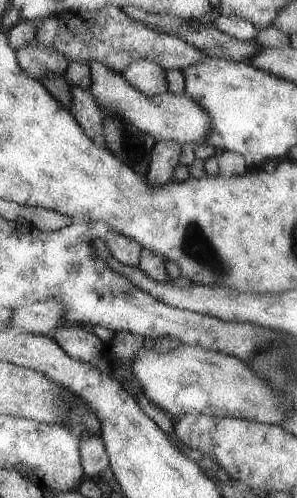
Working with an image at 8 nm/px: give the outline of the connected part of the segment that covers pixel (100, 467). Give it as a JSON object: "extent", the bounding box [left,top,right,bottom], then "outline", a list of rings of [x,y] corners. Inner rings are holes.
{"extent":[80,435,109,480],"outline":[[[88,435],[80,441],[80,458],[86,478],[96,480],[100,474],[104,475],[105,468],[109,466],[109,458],[105,449],[104,441],[98,435]]]}

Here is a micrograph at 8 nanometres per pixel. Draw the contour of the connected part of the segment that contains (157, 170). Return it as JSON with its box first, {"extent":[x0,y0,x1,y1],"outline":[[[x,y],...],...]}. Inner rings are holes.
{"extent":[144,140,181,187],"outline":[[[158,140],[151,150],[151,157],[144,176],[152,187],[165,185],[171,180],[179,165],[181,143]]]}

